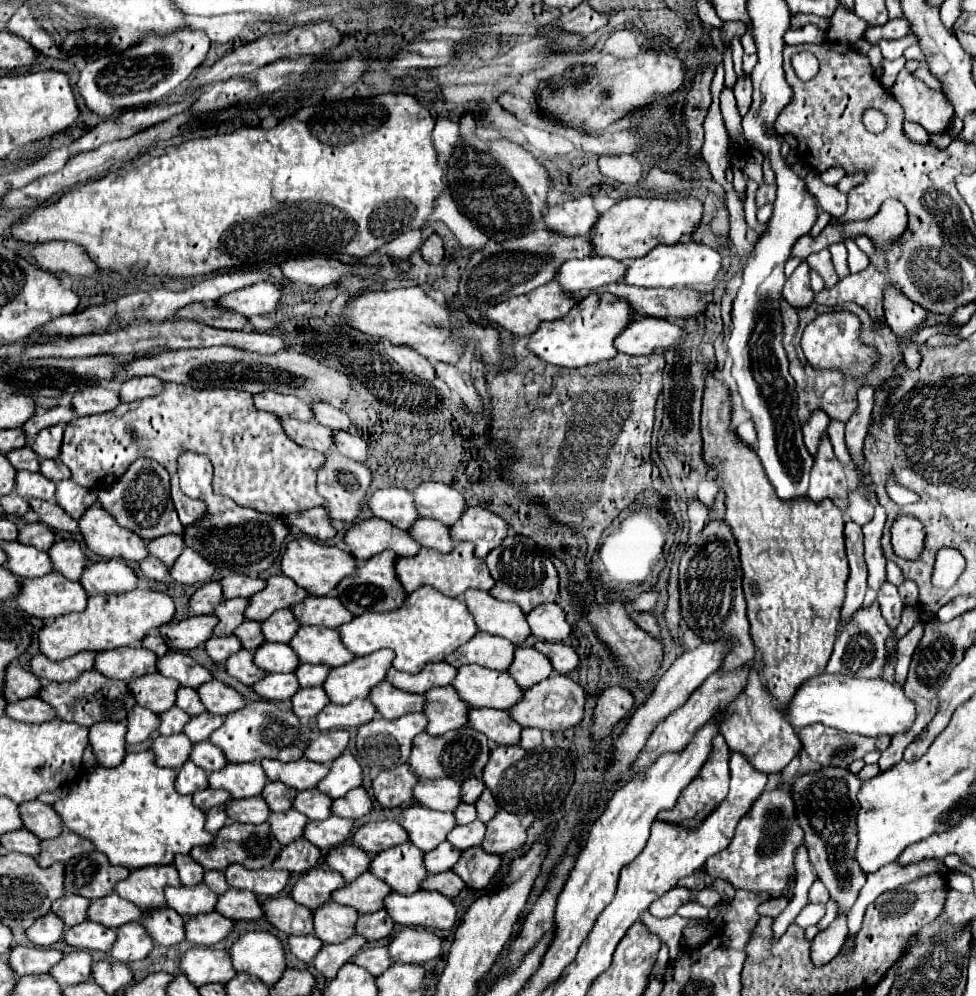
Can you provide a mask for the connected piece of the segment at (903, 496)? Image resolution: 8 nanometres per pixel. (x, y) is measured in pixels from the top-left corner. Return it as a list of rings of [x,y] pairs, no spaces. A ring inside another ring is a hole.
[[[892,473],[886,479],[886,493],[888,493],[888,497],[894,503],[900,503],[900,505],[910,505],[910,503],[916,503],[918,501],[918,493],[912,491],[912,489],[902,487]]]

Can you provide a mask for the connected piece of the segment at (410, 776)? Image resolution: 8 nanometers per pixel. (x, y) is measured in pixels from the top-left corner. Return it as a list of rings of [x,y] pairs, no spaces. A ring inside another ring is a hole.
[[[408,763],[392,769],[392,771],[382,771],[374,781],[374,797],[382,807],[402,807],[402,805],[416,805],[414,799],[414,787],[418,785],[418,777],[410,769]]]

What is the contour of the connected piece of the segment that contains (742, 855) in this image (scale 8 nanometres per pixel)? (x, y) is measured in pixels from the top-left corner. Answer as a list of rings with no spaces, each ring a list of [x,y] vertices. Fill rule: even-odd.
[[[778,787],[760,795],[758,803],[740,819],[730,847],[712,859],[718,861],[718,877],[730,881],[736,889],[774,891],[774,899],[778,899],[788,887],[788,879],[794,875],[794,853],[802,843],[802,827],[798,827],[794,819],[790,791],[788,787]]]

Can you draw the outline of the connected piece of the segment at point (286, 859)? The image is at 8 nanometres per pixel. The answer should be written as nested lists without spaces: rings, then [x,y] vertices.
[[[296,839],[296,843],[290,843],[282,849],[282,855],[278,857],[278,869],[286,869],[292,873],[306,873],[312,867],[318,865],[318,859],[322,857],[322,851],[312,845],[308,839]]]

